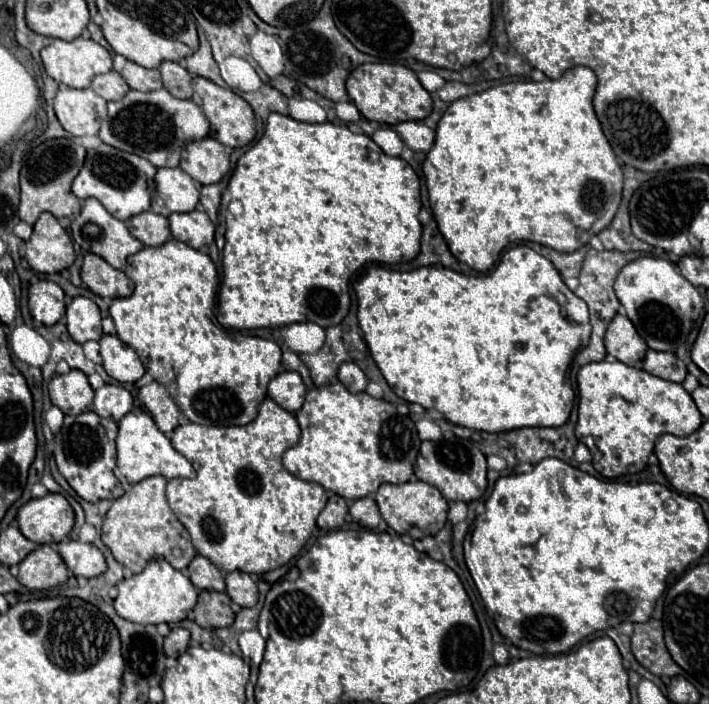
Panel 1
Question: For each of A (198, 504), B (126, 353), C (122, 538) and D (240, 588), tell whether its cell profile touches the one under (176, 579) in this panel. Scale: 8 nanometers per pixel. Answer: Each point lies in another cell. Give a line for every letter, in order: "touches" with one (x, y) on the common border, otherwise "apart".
A: apart
B: apart
C: touches (163, 560)
D: apart

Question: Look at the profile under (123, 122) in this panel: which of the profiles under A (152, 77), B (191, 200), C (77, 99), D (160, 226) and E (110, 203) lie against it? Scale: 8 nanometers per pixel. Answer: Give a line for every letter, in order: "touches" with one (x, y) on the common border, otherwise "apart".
A: touches (146, 91)
B: touches (166, 167)
C: touches (105, 117)
D: apart
E: touches (128, 152)

